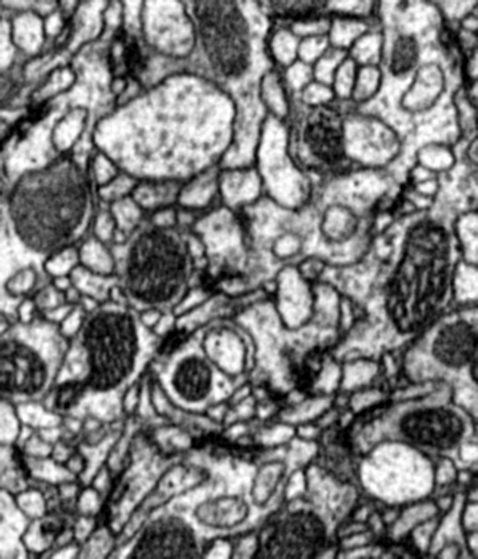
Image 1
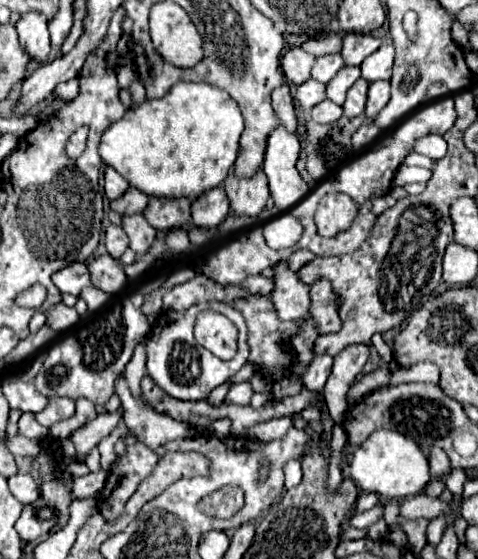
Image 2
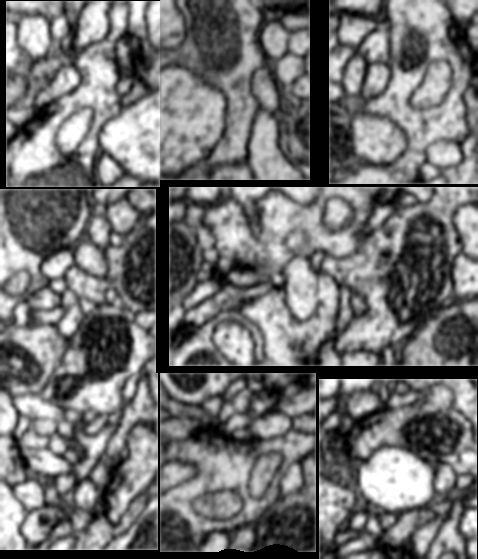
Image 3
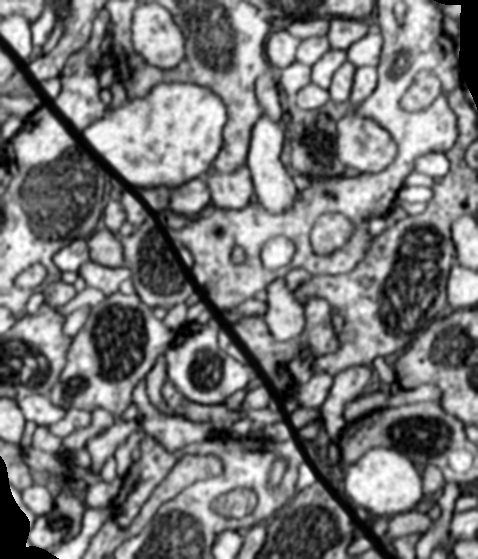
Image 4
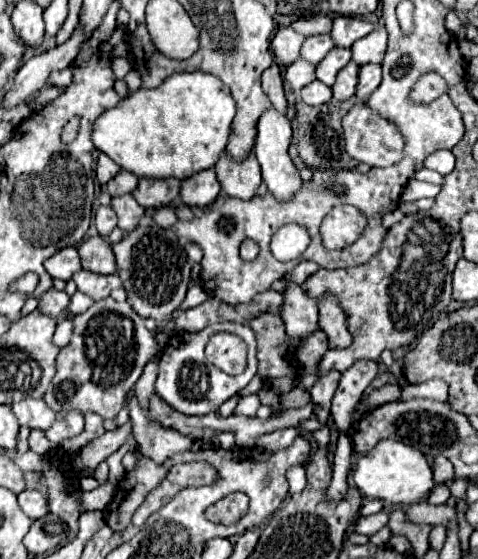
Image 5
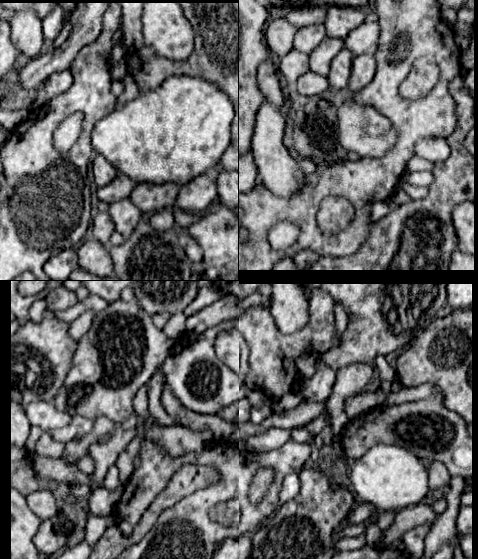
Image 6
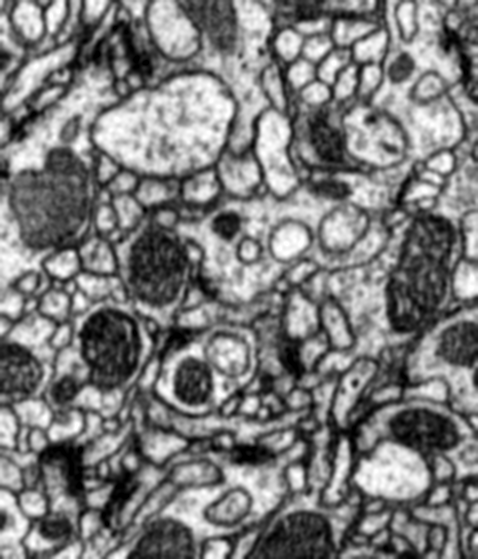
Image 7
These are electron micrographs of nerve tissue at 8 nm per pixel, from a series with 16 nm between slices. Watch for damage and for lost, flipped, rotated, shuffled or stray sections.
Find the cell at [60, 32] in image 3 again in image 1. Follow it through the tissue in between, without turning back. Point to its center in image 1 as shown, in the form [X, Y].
[54, 25]

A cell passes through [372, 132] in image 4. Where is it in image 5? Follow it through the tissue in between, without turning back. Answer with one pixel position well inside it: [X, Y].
[368, 138]

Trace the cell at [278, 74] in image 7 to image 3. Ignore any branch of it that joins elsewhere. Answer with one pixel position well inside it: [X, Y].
[264, 90]

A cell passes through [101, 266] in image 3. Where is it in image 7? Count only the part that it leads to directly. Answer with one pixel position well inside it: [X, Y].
[97, 255]

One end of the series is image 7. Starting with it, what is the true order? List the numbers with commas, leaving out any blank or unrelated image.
7, 5, 2, 4, 6, 1, 3

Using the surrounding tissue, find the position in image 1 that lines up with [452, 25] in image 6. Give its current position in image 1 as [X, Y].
[457, 35]

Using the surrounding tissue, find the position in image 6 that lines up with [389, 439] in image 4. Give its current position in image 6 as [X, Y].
[393, 436]

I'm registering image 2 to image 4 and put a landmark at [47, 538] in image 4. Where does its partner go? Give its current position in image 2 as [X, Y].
[34, 528]

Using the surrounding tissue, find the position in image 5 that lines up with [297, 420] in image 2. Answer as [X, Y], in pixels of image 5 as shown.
[302, 430]

